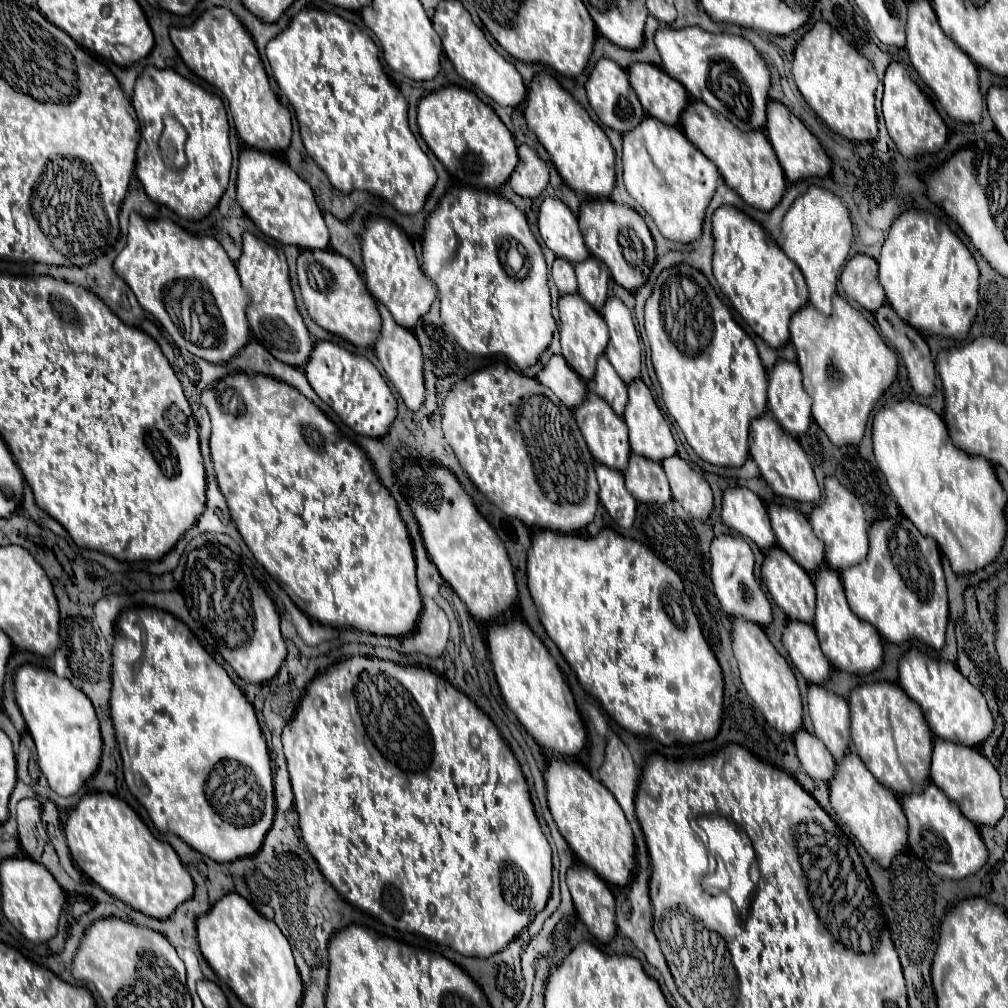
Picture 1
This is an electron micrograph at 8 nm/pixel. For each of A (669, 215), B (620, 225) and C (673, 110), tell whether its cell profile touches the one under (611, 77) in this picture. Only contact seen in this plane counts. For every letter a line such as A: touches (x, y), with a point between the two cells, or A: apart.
A: touches (636, 125)
B: apart
C: touches (635, 92)

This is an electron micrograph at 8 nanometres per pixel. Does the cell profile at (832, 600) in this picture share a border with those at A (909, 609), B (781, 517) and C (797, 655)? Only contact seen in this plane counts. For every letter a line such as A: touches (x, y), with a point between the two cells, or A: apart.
A: touches (856, 614)
B: touches (817, 568)
C: touches (820, 646)

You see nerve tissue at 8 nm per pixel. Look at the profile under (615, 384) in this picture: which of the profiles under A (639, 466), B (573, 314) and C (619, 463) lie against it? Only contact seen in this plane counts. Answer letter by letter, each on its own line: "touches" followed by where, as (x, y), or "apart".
A: apart
B: touches (595, 366)
C: touches (608, 402)

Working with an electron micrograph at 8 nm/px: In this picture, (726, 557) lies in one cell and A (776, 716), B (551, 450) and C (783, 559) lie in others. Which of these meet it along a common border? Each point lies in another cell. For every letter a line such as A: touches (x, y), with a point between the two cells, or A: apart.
A: touches (748, 620)
B: apart
C: touches (764, 588)

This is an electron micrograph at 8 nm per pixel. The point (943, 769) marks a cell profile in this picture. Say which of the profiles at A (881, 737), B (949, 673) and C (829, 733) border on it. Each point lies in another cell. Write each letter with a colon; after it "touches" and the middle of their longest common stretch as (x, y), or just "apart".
A: touches (930, 759)
B: touches (956, 742)
C: apart

